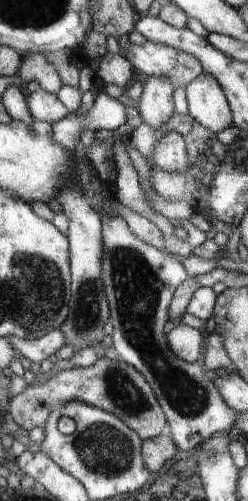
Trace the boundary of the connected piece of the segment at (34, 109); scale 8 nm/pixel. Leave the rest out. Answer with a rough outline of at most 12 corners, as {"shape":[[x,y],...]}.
{"shape":[[39,87],[26,91],[36,121],[60,122],[69,110]]}

